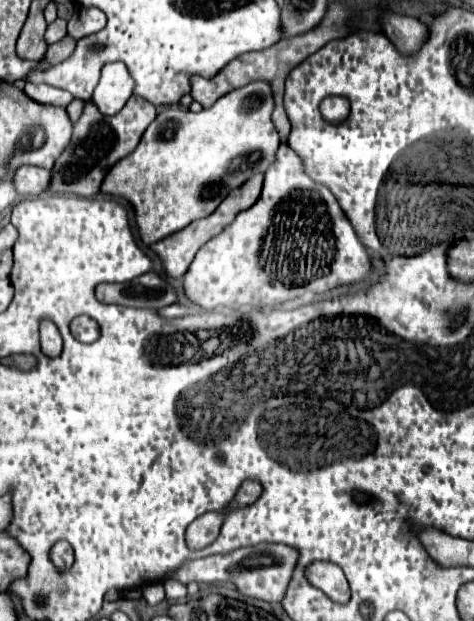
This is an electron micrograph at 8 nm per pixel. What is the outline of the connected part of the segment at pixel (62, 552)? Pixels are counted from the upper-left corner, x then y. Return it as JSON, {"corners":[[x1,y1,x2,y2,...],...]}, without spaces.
{"corners":[[55,543,55,547,51,549,51,557,53,557,53,563,57,567,69,567,73,563,71,545,67,545,67,543]]}

